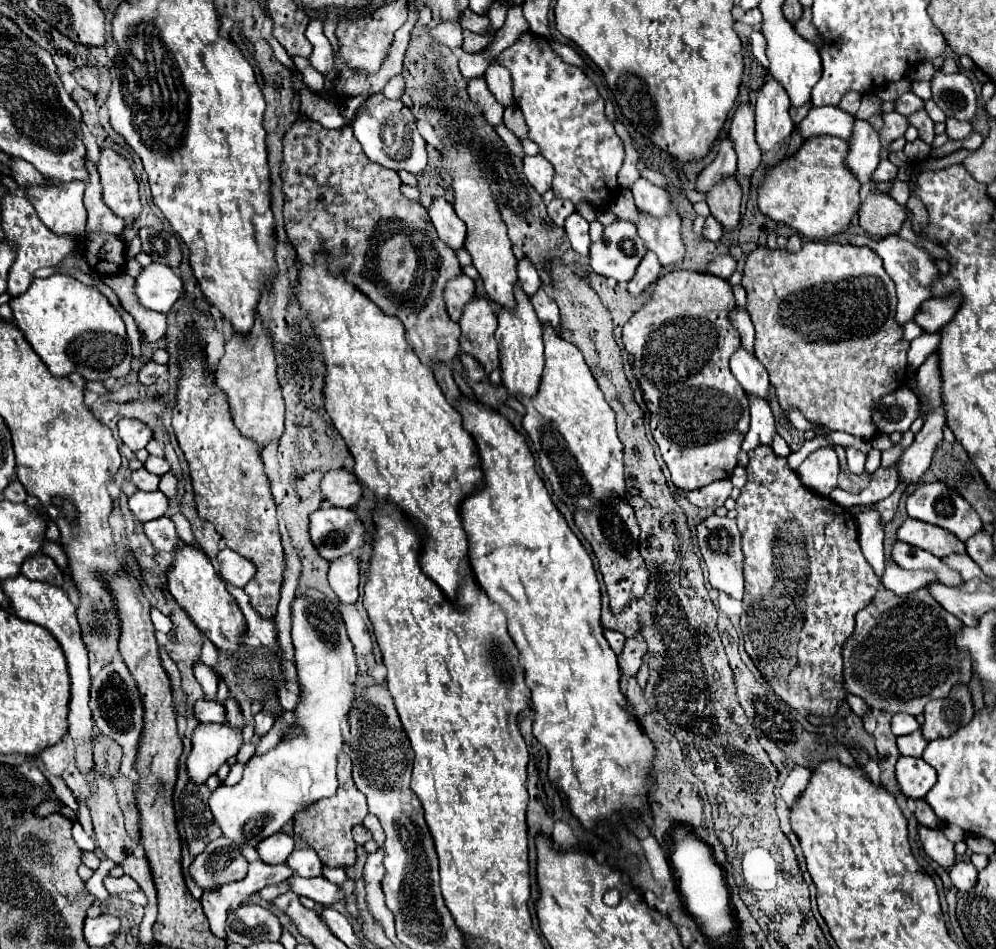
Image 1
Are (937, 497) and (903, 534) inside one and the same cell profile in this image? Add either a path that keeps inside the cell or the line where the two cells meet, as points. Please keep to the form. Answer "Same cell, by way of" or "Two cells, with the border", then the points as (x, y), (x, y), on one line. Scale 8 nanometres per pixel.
Two cells, with the border (909, 517), (946, 528), (946, 530), (953, 532), (962, 542), (965, 542)

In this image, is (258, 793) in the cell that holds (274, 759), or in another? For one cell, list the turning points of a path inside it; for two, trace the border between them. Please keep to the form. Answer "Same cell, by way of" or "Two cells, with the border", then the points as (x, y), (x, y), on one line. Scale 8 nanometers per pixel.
Same cell, by way of (256, 778)

